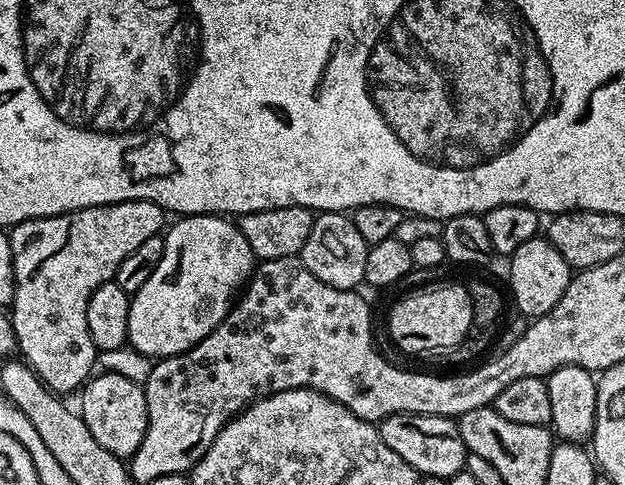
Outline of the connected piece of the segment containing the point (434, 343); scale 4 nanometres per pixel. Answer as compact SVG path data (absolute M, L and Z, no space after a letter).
M456 282L408 294L398 299L388 310L388 334L393 344L408 354L424 354L427 350L447 352L451 346L469 337L473 326L467 285L459 286Z

